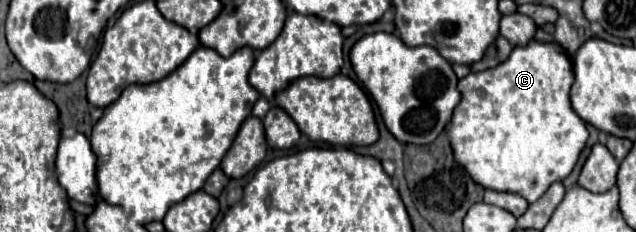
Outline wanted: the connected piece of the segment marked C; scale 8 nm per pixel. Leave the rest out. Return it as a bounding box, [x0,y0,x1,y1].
[446,40,588,202]

